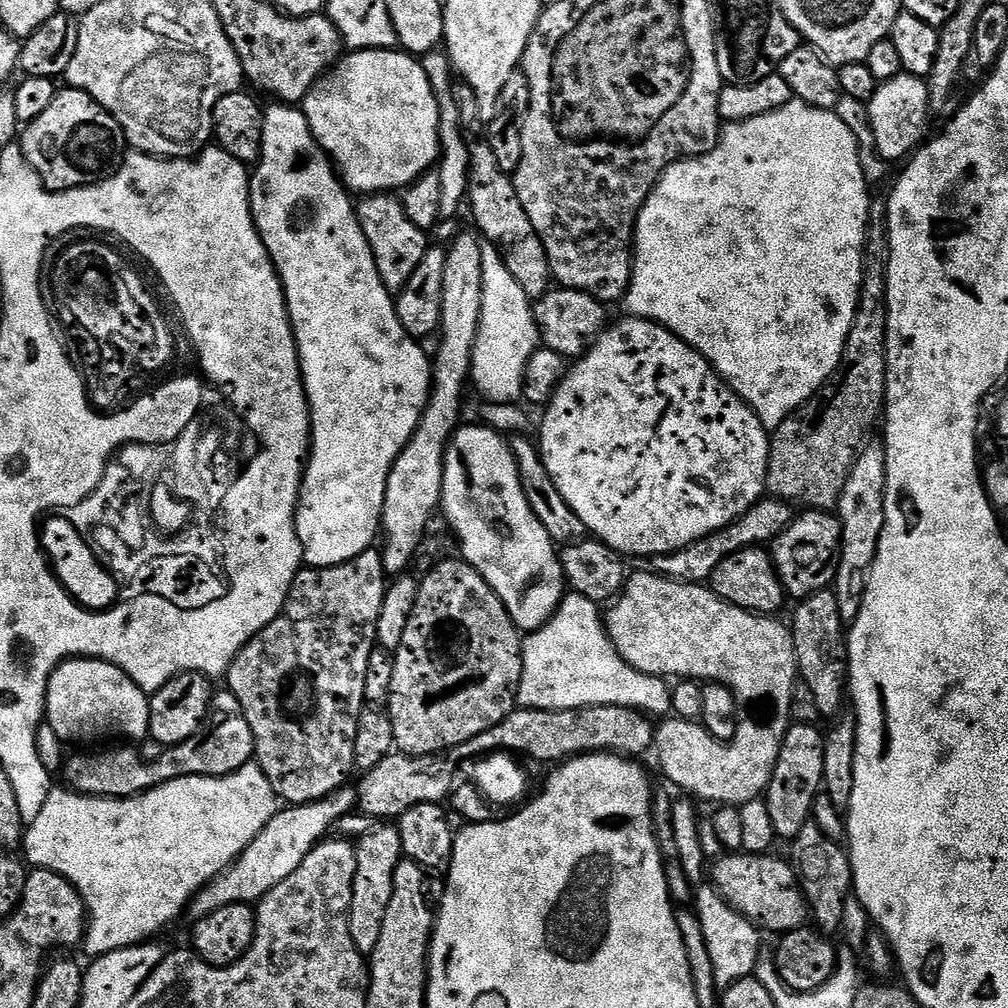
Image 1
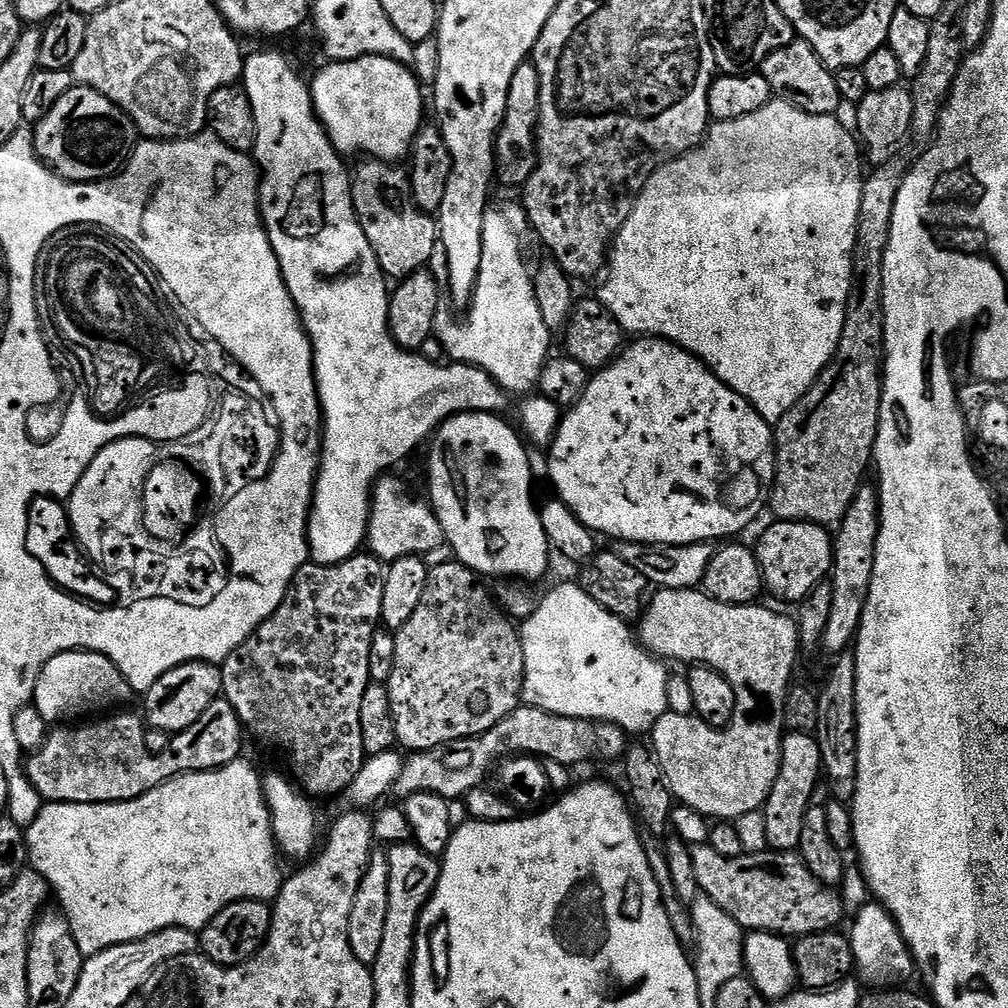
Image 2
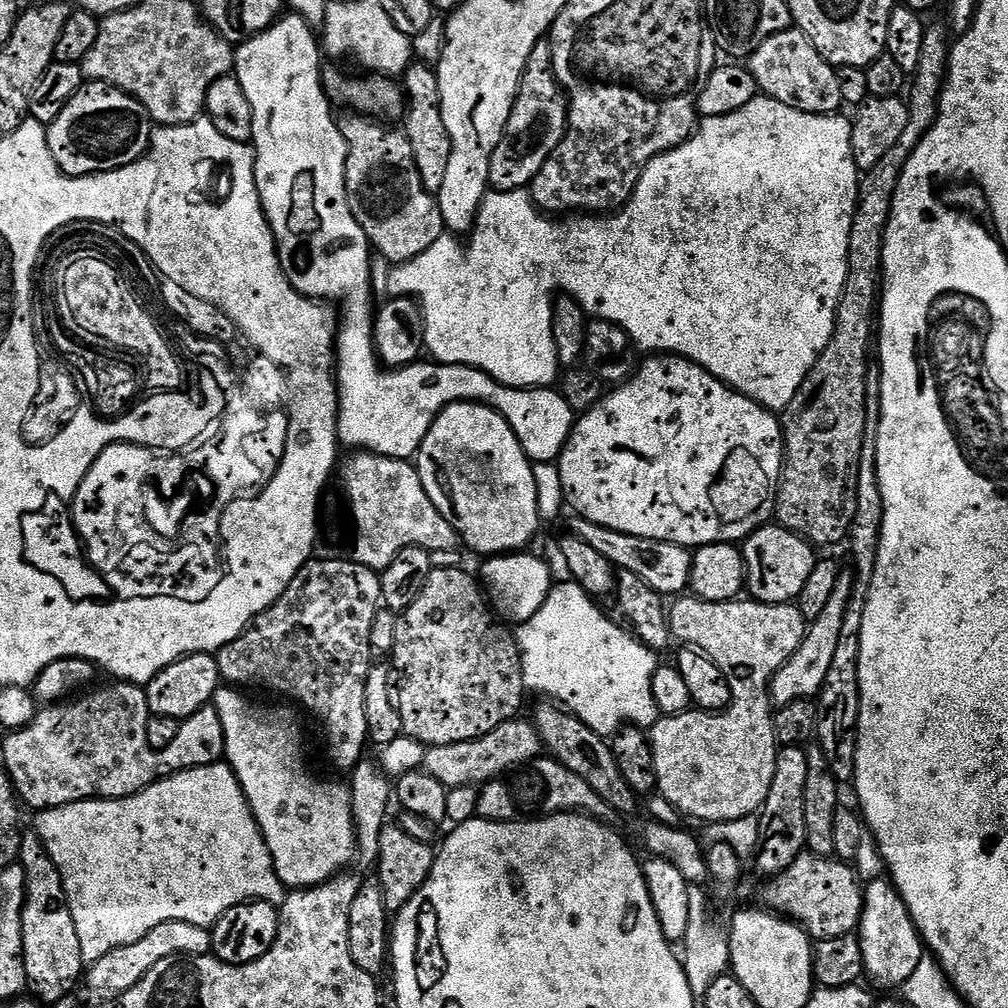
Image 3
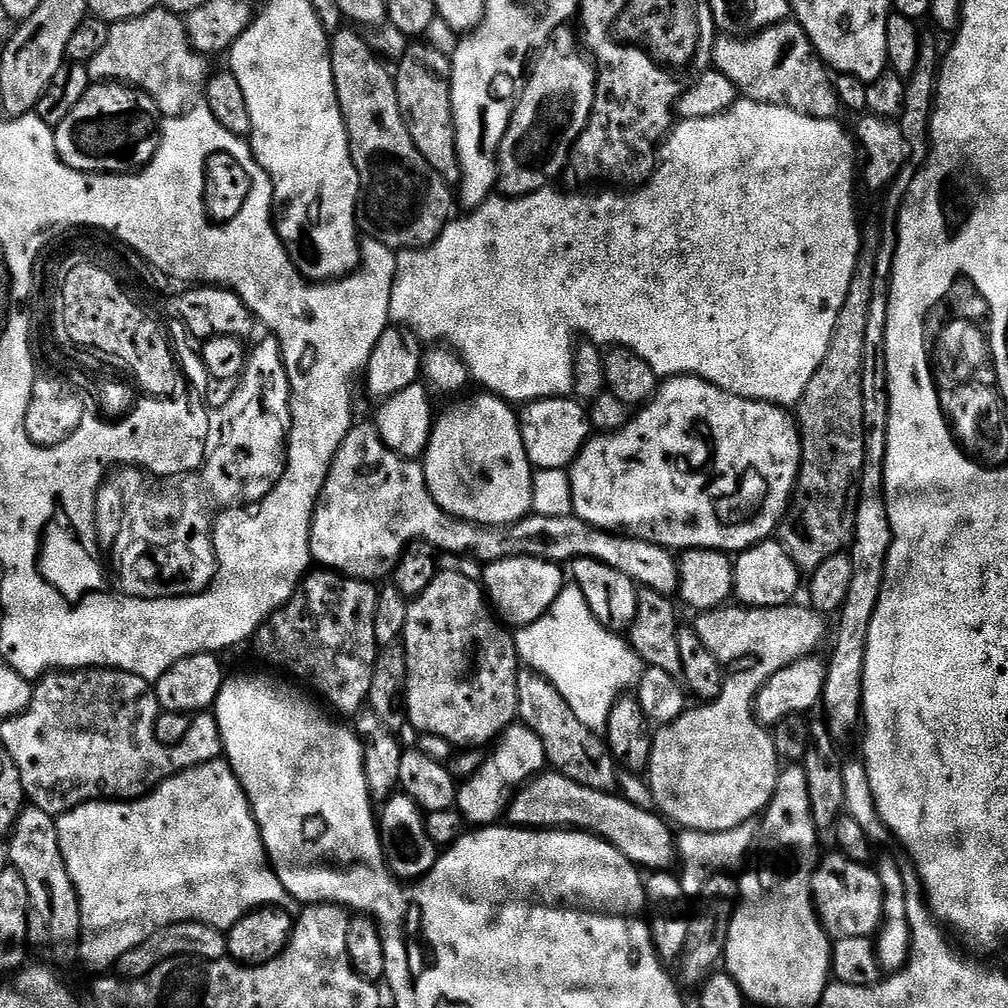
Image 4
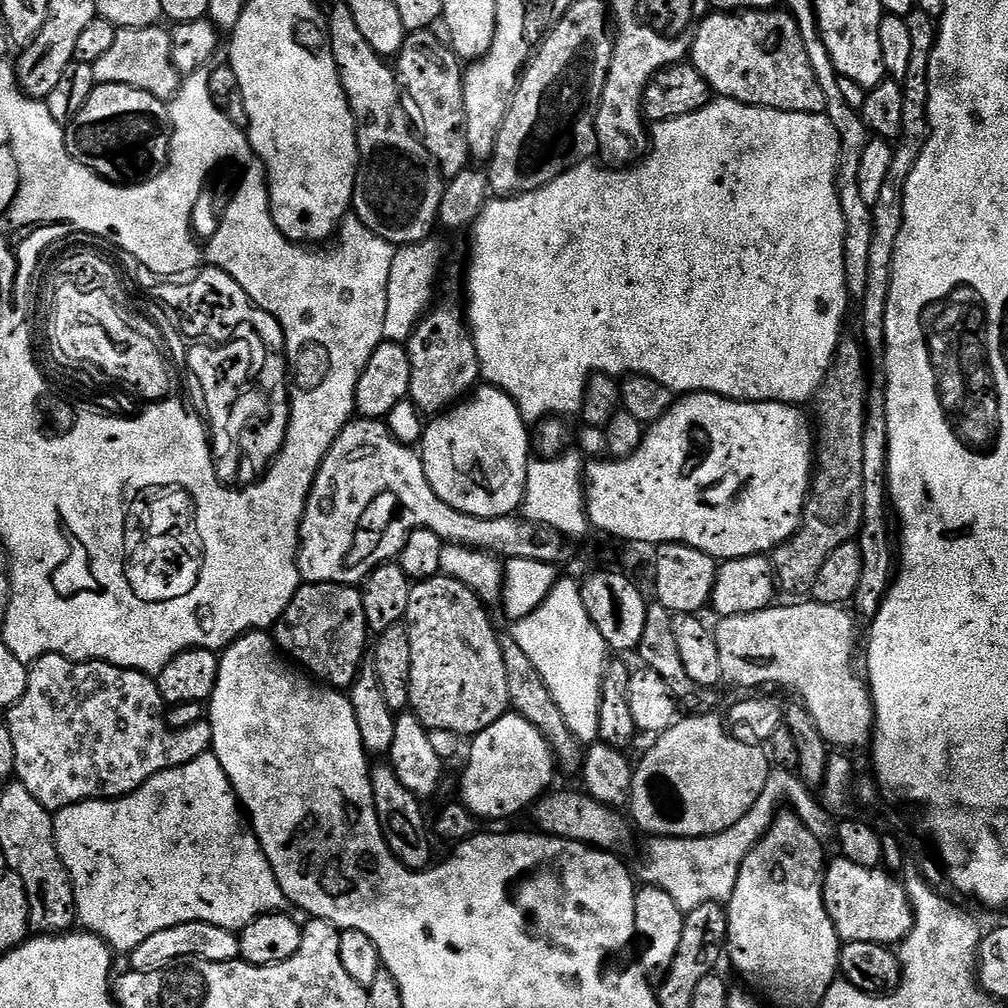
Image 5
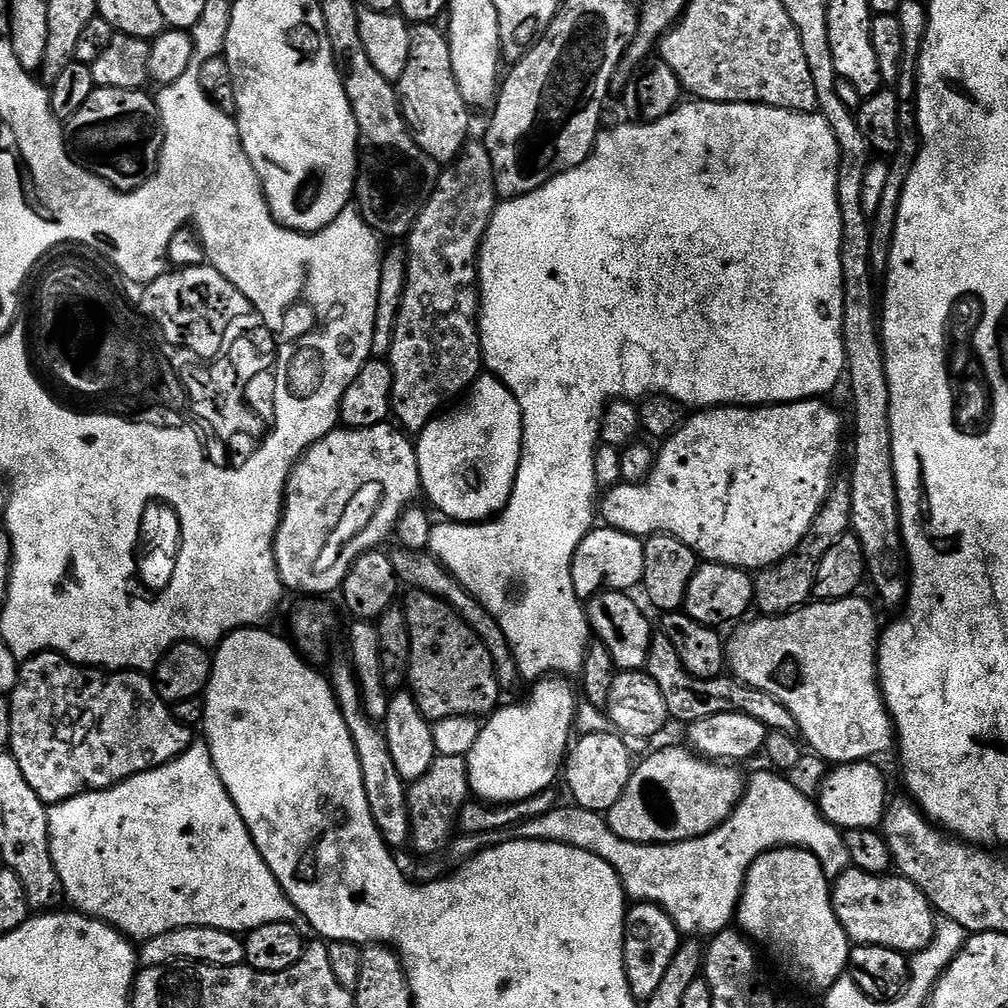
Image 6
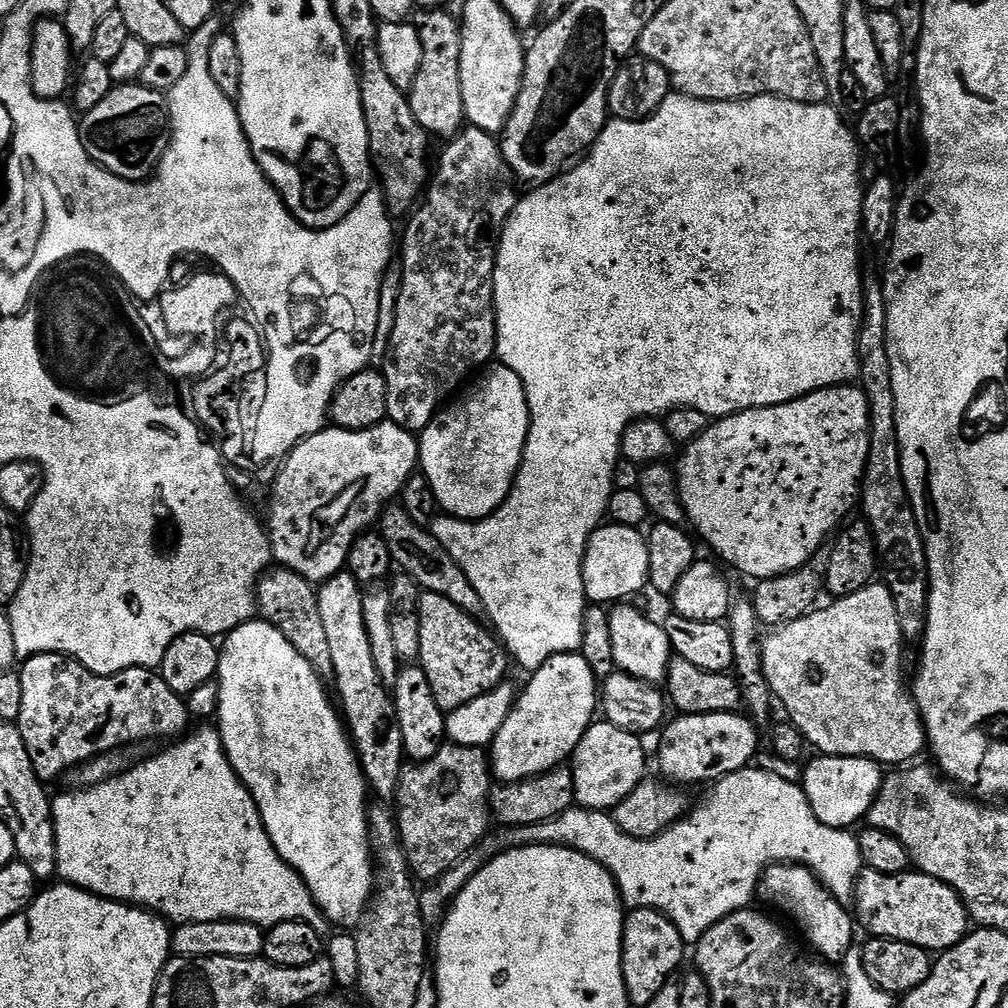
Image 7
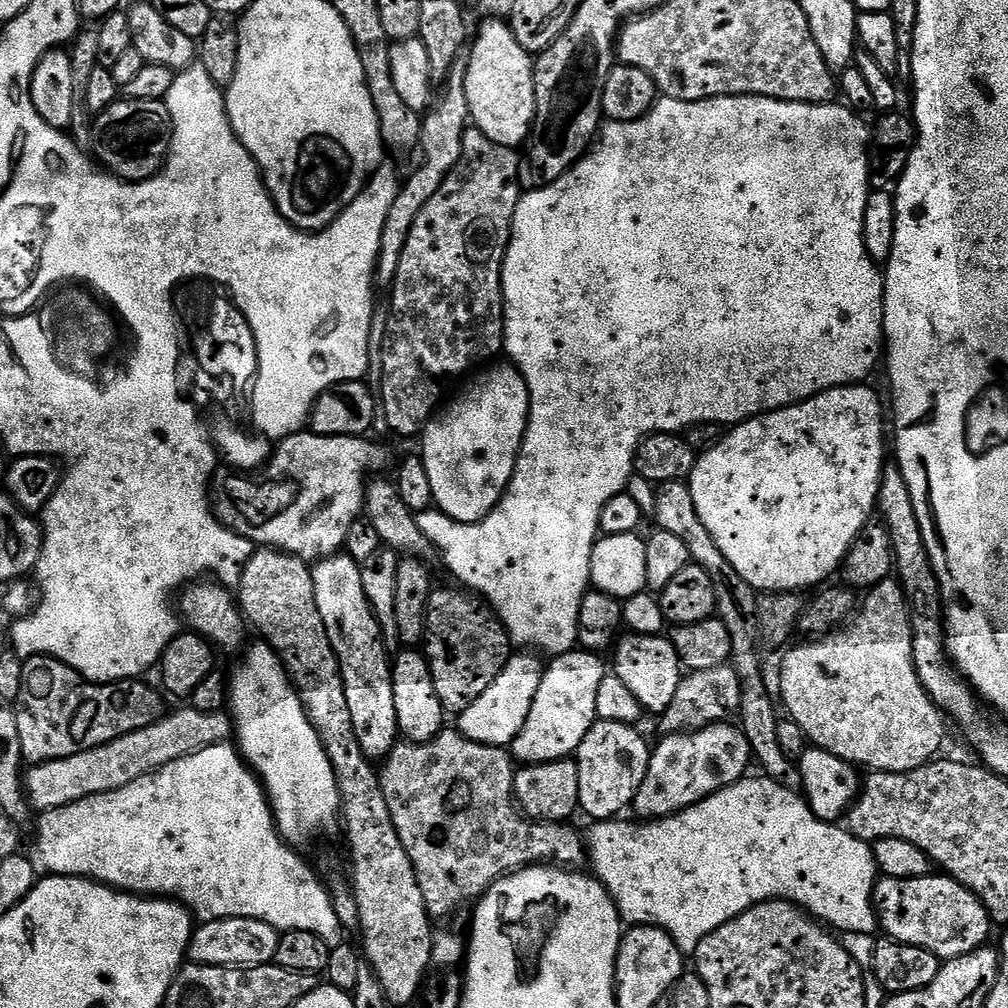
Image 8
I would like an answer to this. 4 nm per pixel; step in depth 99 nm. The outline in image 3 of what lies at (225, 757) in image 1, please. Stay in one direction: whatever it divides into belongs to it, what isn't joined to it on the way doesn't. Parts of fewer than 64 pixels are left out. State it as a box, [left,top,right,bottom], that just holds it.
[4,682,226,810]

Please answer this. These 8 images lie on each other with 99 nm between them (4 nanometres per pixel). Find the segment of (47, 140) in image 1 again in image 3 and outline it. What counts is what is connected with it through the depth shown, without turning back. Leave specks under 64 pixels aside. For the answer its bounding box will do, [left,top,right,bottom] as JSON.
[46,80,153,177]

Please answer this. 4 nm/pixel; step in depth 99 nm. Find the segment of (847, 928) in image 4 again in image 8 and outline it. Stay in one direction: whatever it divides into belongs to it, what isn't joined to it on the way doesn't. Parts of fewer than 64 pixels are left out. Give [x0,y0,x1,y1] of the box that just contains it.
[874,874,994,961]

